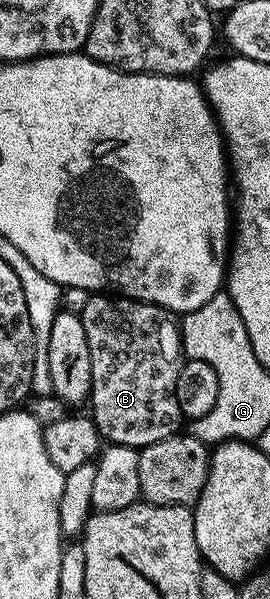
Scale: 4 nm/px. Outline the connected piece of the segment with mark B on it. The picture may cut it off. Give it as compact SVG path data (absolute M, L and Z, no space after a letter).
M93 294L79 315L83 330L87 330L87 346L91 349L91 390L87 404L93 407L91 419L102 441L140 450L163 438L178 435L183 428L183 417L175 386L179 382L183 349L181 329L174 313L142 300L118 298L113 294Z

